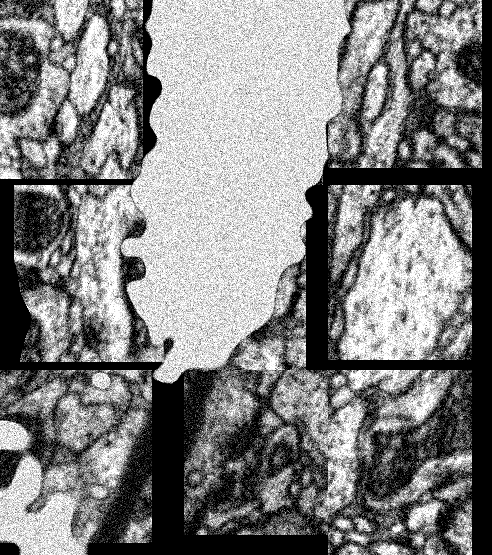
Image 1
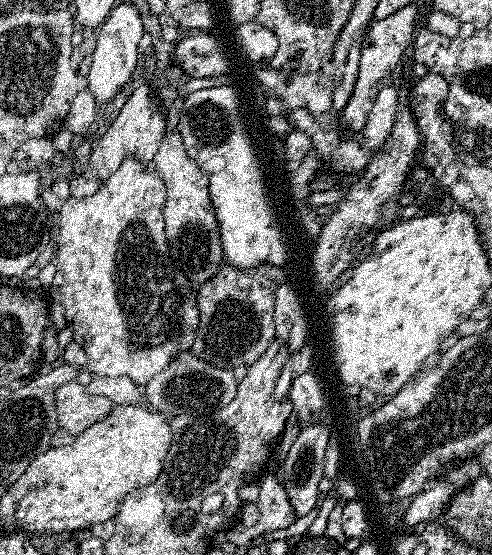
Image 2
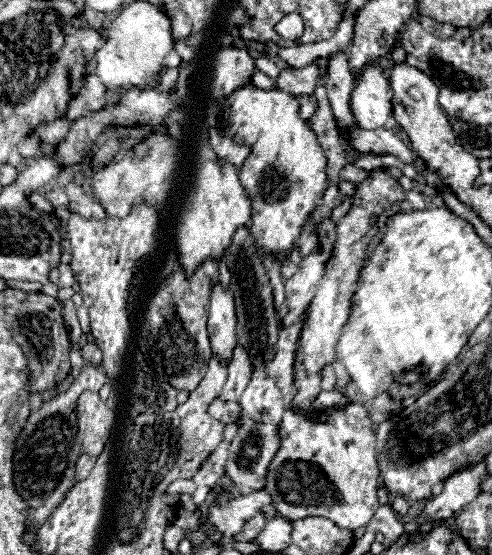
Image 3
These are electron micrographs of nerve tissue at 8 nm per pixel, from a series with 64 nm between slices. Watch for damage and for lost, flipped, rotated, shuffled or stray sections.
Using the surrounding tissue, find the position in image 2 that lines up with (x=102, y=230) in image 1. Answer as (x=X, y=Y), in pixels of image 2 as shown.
(x=89, y=232)

